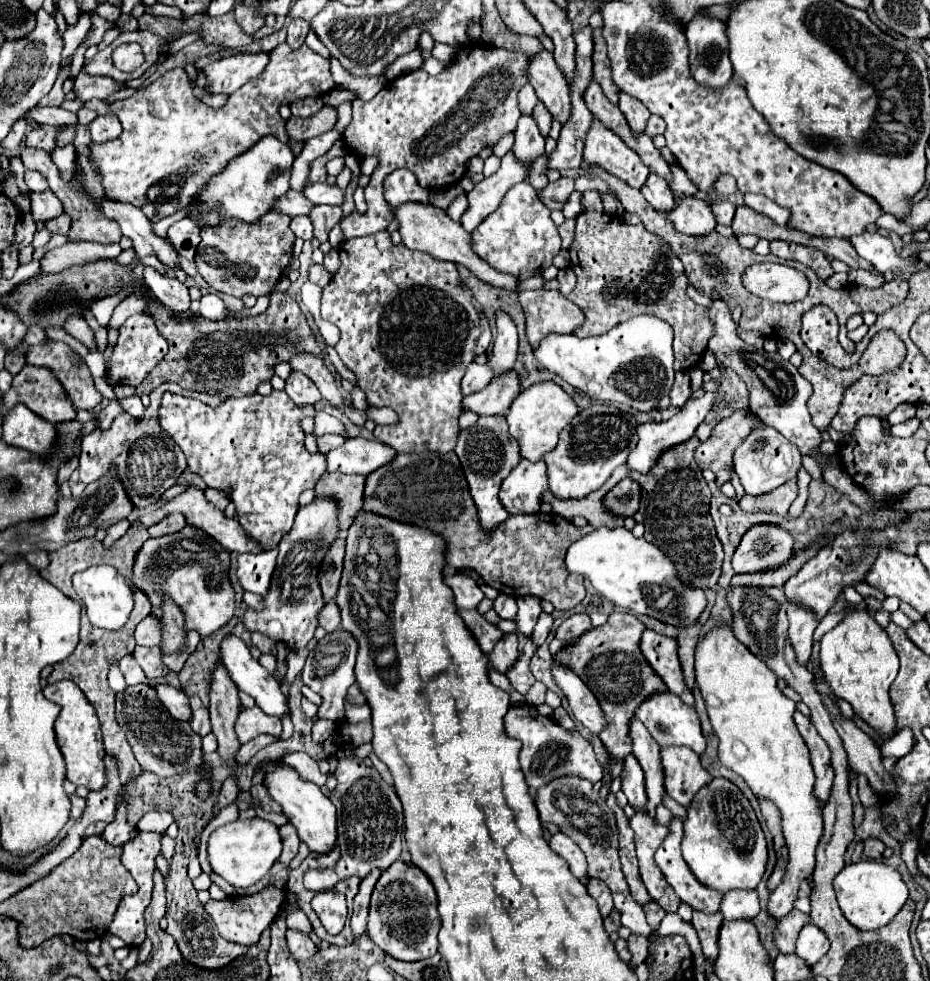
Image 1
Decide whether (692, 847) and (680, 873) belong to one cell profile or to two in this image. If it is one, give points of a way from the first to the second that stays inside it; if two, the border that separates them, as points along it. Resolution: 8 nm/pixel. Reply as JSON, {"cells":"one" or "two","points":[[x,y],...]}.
{"cells":"two","points":[[684,821],[684,835],[680,844],[683,859],[691,868],[692,874],[704,886],[716,889],[720,894],[723,894]]}

